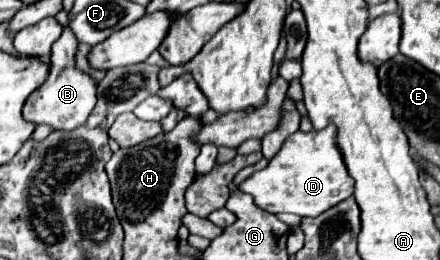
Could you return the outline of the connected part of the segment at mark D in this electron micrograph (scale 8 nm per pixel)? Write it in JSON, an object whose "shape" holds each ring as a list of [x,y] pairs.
{"shape":[[[336,127],[324,131],[296,131],[270,159],[268,167],[242,181],[240,191],[254,197],[256,205],[268,213],[296,213],[318,217],[322,211],[354,195],[354,181],[346,171],[344,157],[336,145]]]}

